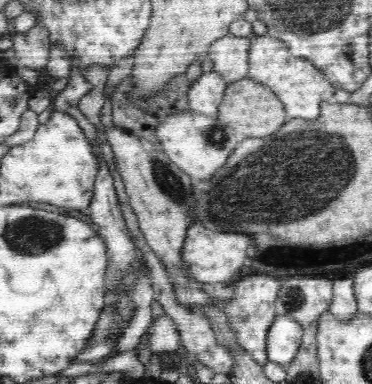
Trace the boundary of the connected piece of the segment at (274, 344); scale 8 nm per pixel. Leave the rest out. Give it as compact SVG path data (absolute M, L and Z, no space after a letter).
M278 314L267 334L268 361L285 367L296 359L302 345L304 327L287 314Z

